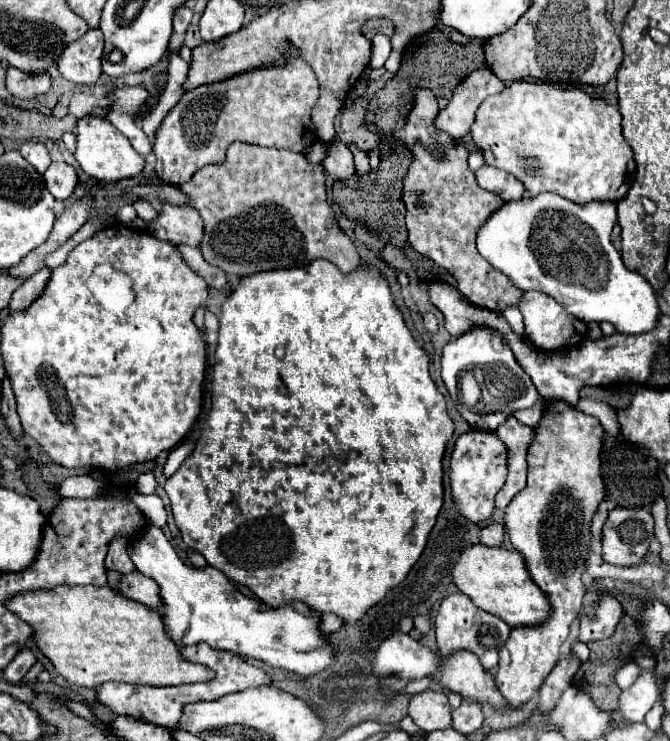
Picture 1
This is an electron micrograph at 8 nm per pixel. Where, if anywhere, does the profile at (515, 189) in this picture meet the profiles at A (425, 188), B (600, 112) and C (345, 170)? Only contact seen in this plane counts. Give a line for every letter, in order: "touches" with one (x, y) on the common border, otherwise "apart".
A: touches (487, 190)
B: touches (509, 173)
C: apart

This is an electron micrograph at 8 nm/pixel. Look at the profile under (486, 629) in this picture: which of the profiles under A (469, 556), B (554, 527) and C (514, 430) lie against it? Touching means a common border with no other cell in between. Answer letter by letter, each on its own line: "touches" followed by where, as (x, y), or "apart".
A: touches (484, 609)
B: touches (500, 649)
C: apart

